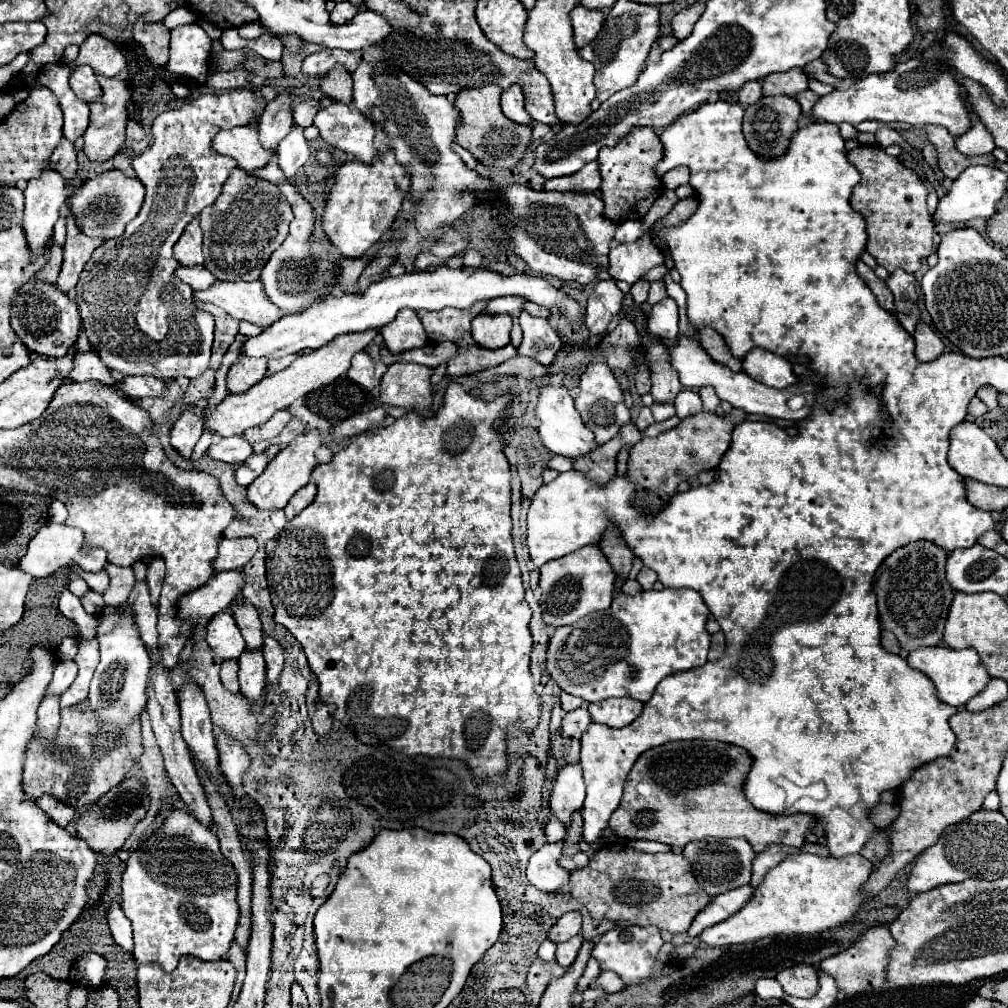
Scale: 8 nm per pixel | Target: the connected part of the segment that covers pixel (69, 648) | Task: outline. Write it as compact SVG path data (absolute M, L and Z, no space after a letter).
M66 637L58 647L57 656L61 661L74 660L78 652L79 642L76 638Z

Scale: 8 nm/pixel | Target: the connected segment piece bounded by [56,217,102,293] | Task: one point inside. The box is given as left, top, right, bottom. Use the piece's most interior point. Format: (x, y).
(78, 248)

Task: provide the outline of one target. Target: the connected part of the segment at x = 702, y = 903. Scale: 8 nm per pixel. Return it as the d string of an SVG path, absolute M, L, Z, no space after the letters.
M612 843L604 845L598 849L592 857L590 863L584 869L572 871L570 873L570 893L574 899L582 901L592 919L602 921L630 921L632 925L656 925L660 931L670 931L670 933L684 933L692 919L710 903L710 895L704 893L698 885L698 881L692 875L692 869L688 865L688 859L680 853L644 853L636 851L628 845L622 843Z

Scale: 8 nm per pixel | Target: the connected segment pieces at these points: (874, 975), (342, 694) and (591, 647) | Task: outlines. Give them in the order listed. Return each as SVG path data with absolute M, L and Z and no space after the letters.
M876 925L874 929L866 929L856 941L854 945L850 945L844 953L832 955L828 959L824 959L820 963L820 969L824 969L824 973L832 975L838 983L838 989L842 989L846 995L856 995L868 989L880 989L886 983L886 963L888 963L888 951L896 945L896 941L892 939L888 927L884 925Z
M450 383L444 395L444 405L436 415L420 417L416 411L410 411L388 427L360 433L348 447L334 455L332 463L318 465L312 471L312 479L318 485L316 499L266 543L266 579L276 609L274 621L292 631L302 645L310 669L320 681L320 697L336 707L332 717L350 727L366 745L388 745L404 755L462 759L472 767L476 777L486 777L492 785L502 783L502 775L508 769L508 723L518 721L530 731L540 719L540 697L534 691L530 673L530 653L534 643L528 621L532 611L524 601L520 567L514 557L510 535L510 465L502 451L506 443L506 405L510 401L510 391L486 403L474 399L458 383Z
M664 587L660 591L654 591L654 589L640 591L634 597L618 593L612 599L612 607L608 611L586 615L574 625L564 625L556 629L548 645L546 667L550 677L566 693L582 697L590 703L604 701L610 697L632 697L646 703L652 697L656 685L664 677L680 671L690 671L706 663L706 655L710 647L706 621L708 621L708 607L702 601L702 595L692 589Z

